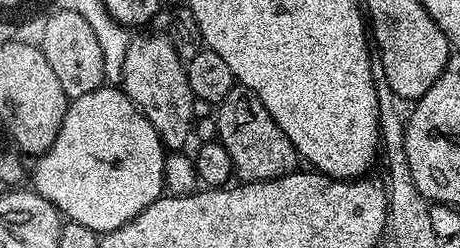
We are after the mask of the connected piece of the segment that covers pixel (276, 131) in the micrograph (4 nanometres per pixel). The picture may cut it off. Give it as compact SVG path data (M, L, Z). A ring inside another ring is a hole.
M233 85L230 93L215 108L216 134L218 142L230 153L235 178L240 181L261 183L290 175L298 167L296 147L282 133L282 129L270 117L266 105L250 89ZM297 162L297 163L296 163Z

